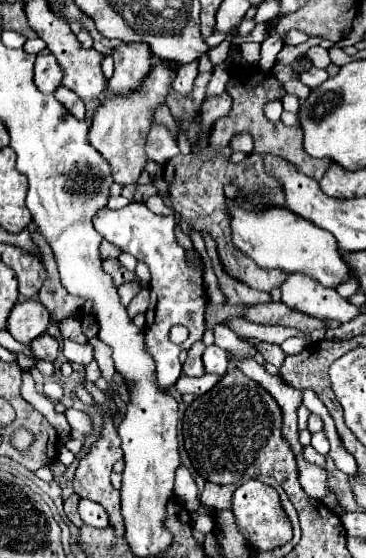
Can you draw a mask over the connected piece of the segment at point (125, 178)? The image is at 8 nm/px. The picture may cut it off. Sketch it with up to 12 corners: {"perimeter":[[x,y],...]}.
{"perimeter":[[169,63],[155,65],[143,93],[107,97],[89,145],[119,185],[139,179],[153,111],[171,89]]}

